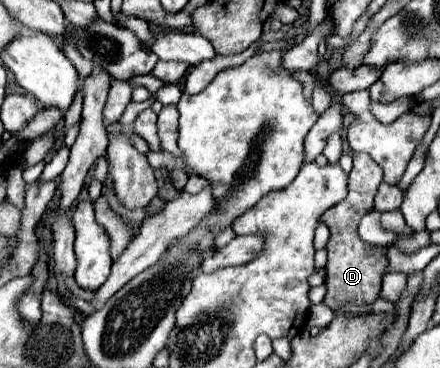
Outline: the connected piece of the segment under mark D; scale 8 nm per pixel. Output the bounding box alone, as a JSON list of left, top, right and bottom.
[321,153,387,311]

